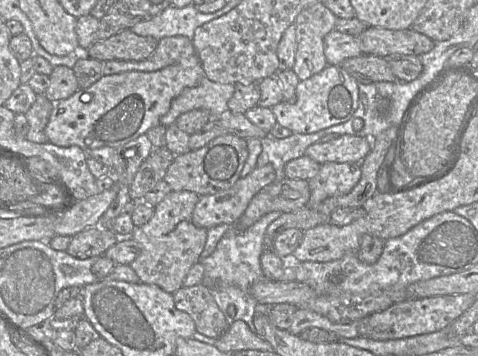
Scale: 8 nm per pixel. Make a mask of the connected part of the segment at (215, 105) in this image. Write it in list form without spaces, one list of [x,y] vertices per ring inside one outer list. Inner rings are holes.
[[[206,76],[194,87],[181,92],[171,103],[168,112],[160,118],[160,124],[168,127],[176,119],[192,110],[207,110],[212,117],[221,117],[230,112],[228,101],[234,94],[233,84],[222,84],[209,80]]]

